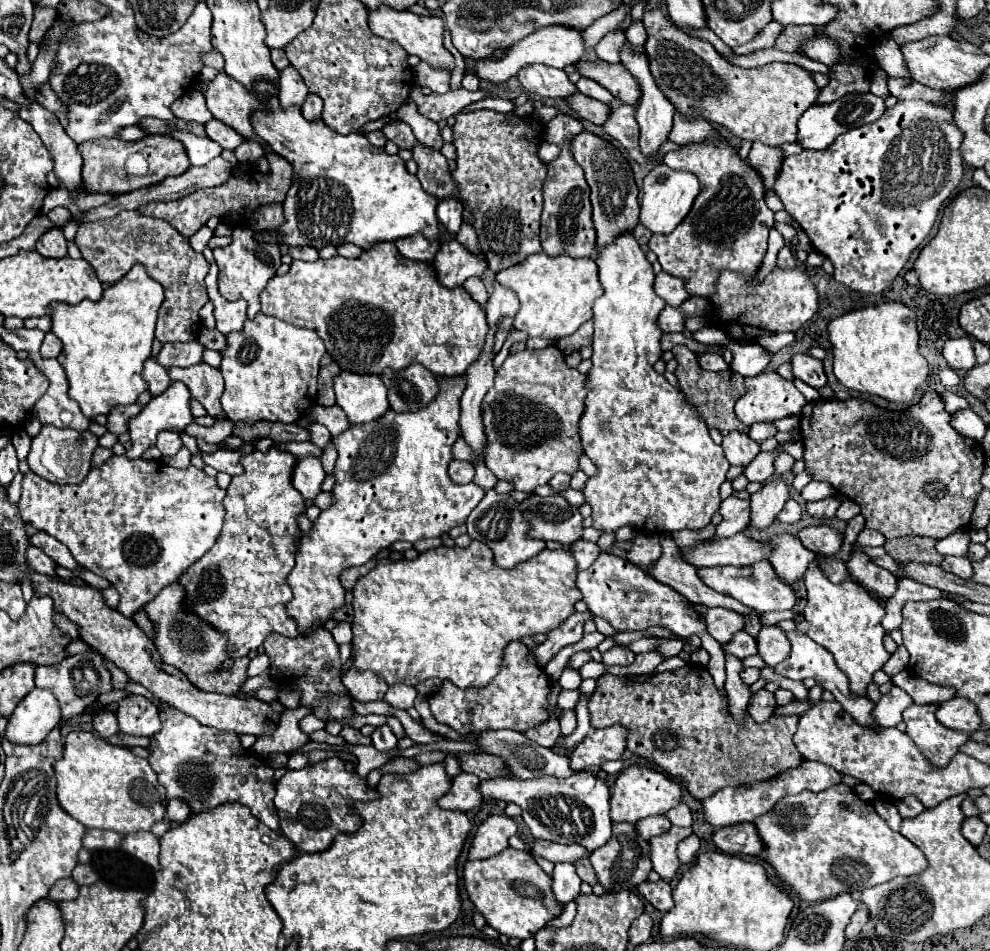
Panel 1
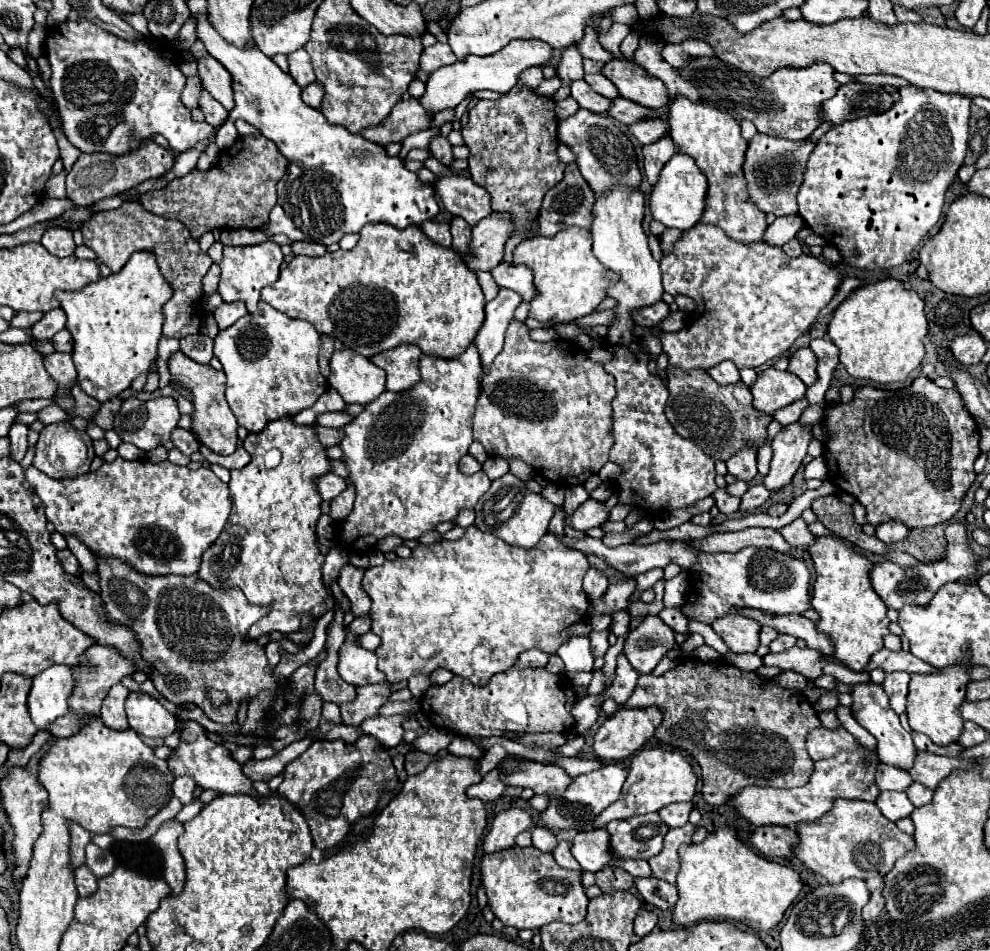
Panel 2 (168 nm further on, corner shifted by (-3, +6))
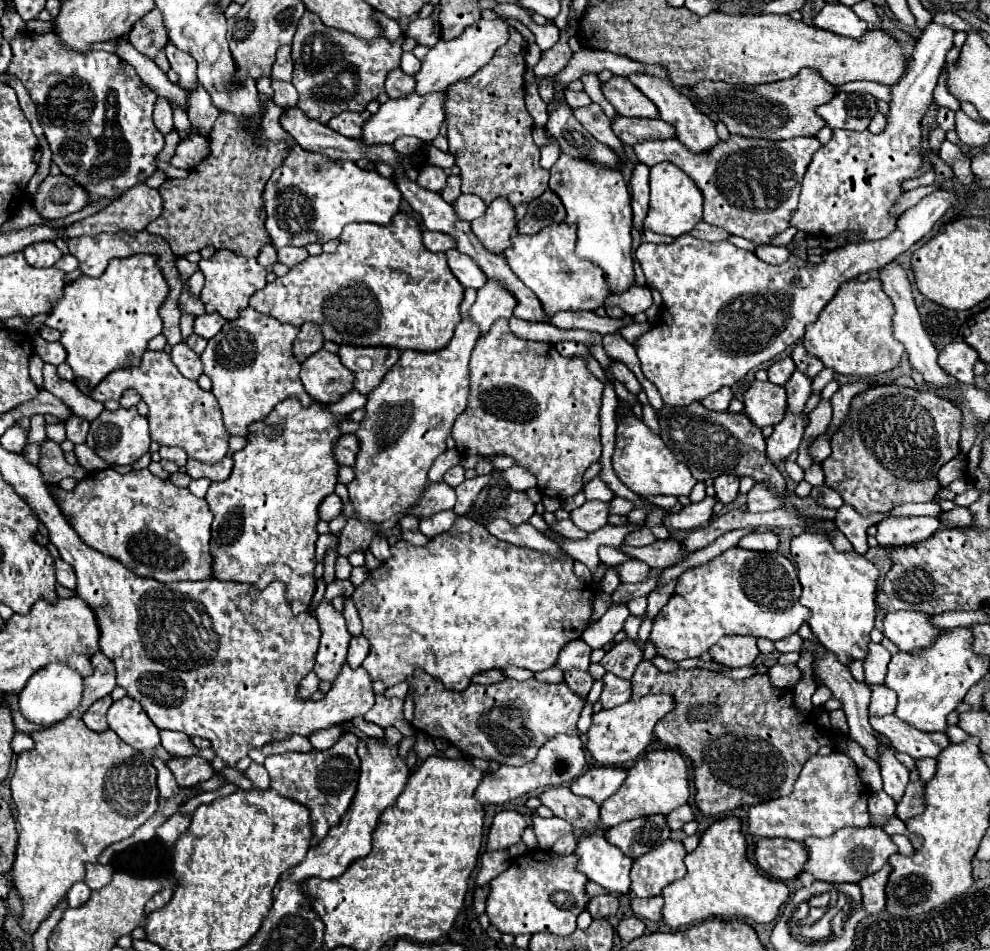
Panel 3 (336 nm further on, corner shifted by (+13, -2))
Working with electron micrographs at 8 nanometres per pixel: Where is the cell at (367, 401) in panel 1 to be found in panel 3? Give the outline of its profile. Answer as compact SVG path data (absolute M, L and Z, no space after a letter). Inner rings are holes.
M318 350L302 362L300 380L320 404L338 402L354 390L354 374L342 364L338 354L326 350Z

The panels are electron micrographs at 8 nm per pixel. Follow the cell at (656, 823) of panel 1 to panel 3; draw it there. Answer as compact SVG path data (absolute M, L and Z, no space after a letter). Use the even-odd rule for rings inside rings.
M684 804L684 806L676 808L676 810L672 810L670 814L666 814L666 822L668 822L670 830L680 830L692 818L694 818L694 812L692 812L692 808L688 804Z

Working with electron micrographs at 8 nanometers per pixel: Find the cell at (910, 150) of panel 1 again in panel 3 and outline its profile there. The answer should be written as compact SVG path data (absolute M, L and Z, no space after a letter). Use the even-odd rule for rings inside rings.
M930 22L920 36L912 62L908 66L906 76L892 86L892 98L890 98L890 112L886 116L886 128L880 134L872 134L870 130L854 132L854 130L834 130L828 144L824 144L816 154L812 156L812 162L806 168L804 180L802 180L802 192L796 212L792 214L790 226L794 226L800 232L816 234L818 238L832 238L838 234L858 234L864 242L868 240L880 240L892 234L896 230L896 222L900 216L892 214L892 208L896 202L904 196L902 182L910 178L920 176L920 168L924 162L924 148L922 148L922 120L930 106L934 106L934 88L940 76L940 70L946 62L946 54L952 48L954 30L936 22Z

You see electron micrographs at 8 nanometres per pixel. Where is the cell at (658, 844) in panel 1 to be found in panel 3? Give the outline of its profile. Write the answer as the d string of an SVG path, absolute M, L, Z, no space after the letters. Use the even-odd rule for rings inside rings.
M666 840L652 848L632 866L632 892L640 898L658 896L662 888L686 874L684 866L686 850L678 840Z

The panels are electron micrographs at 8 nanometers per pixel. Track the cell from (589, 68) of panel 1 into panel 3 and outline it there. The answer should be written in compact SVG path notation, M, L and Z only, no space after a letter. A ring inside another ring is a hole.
M612 76L602 84L602 94L616 108L620 116L640 116L640 118L658 118L656 106L632 82L624 76Z

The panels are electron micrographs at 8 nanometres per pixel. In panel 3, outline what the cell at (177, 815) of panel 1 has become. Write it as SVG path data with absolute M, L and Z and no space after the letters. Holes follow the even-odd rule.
M154 758L152 764L154 764L156 770L158 770L158 790L160 790L160 798L164 798L164 800L174 798L174 796L180 792L180 786L176 784L176 780L174 780L172 772L168 770L166 762L160 760L160 758Z

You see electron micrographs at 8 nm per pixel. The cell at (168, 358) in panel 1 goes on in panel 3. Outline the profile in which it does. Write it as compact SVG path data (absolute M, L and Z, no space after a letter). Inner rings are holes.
M186 342L172 346L170 356L182 376L186 376L190 380L198 380L198 376L202 374L202 362L200 362L200 356L196 352L192 352Z

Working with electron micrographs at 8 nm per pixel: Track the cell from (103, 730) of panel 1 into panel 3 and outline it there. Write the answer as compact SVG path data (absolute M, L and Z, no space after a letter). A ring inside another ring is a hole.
M104 696L104 698L96 700L94 706L82 716L84 724L90 726L90 730L94 730L94 732L104 732L104 730L108 730L106 712L108 712L110 704L112 704L112 698L110 698L110 696Z

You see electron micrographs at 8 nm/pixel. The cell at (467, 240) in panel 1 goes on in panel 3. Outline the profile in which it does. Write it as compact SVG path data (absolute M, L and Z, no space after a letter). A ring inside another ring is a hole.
M460 194L454 202L452 202L452 208L456 210L458 218L464 220L464 222L472 222L476 218L480 218L484 212L486 212L486 204L476 198L476 196L470 196L470 194Z

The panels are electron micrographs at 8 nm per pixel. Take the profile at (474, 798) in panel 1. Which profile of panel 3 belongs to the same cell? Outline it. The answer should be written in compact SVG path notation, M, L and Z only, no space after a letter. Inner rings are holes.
M588 700L584 710L582 710L582 716L578 720L578 734L574 734L574 736L566 736L566 734L554 736L552 740L546 742L546 746L538 752L538 756L532 762L528 762L520 768L500 766L496 772L482 778L480 786L476 788L474 798L484 806L504 804L506 800L518 798L522 794L532 794L536 790L544 790L544 788L550 788L550 786L562 786L562 784L574 782L582 774L582 768L584 768L584 750L582 750L580 734L584 734L590 728L590 716L592 716L592 702Z

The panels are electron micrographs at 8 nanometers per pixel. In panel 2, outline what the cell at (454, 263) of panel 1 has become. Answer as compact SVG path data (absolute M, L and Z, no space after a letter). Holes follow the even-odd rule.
M492 212L490 216L482 218L474 228L472 228L472 244L470 248L476 252L474 256L464 256L466 264L470 270L492 270L496 262L504 258L504 244L512 234L512 216L506 212Z

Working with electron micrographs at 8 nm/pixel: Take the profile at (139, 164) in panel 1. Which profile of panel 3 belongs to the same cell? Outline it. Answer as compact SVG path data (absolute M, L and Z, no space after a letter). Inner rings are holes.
M58 174L58 176L48 176L40 184L32 204L42 218L58 220L90 204L90 194L84 190L84 186L72 182L72 178Z

